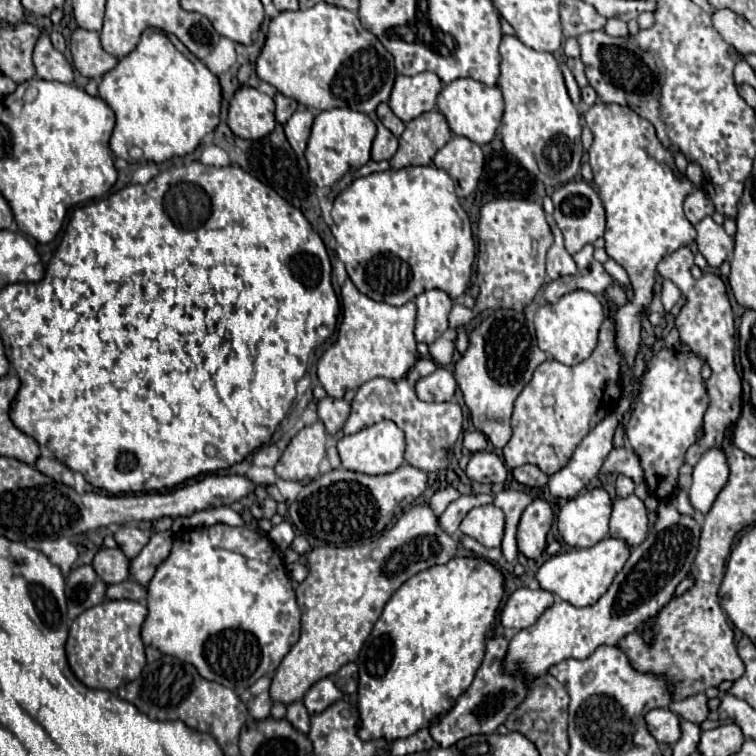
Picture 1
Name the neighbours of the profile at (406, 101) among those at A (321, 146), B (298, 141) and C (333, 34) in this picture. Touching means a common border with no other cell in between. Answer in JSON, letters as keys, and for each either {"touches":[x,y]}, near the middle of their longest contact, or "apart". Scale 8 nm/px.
{"A":"apart","B":"apart","C":{"touches":[392,88]}}

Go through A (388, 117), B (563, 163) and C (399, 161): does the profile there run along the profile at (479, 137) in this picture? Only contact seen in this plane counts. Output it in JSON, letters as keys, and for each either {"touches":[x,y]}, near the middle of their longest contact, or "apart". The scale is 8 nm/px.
{"A":"apart","B":{"touches":[503,109]},"C":{"touches":[445,119]}}

